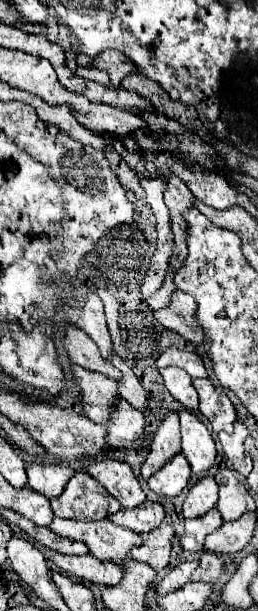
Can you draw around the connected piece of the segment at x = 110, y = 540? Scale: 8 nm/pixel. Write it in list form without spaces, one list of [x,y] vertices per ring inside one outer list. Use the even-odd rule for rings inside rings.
[[[54,518],[50,526],[58,536],[84,542],[90,552],[100,560],[110,560],[116,566],[124,566],[124,560],[130,554],[130,548],[142,544],[142,536],[130,532],[126,528],[118,528],[108,518],[98,522],[82,522],[82,520],[64,520]]]

